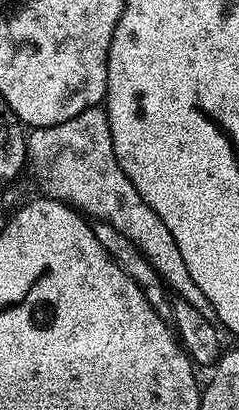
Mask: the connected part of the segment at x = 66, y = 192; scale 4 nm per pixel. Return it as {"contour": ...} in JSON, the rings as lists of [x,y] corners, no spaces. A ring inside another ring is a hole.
{"contour":[[[103,106],[86,109],[78,113],[78,117],[70,117],[70,121],[62,121],[53,127],[29,130],[26,142],[31,166],[33,163],[40,170],[40,179],[48,190],[45,192],[51,198],[79,209],[93,220],[114,225],[118,233],[124,233],[130,241],[134,241],[169,292],[188,301],[202,317],[211,321],[216,319],[212,302],[204,296],[202,289],[198,289],[190,269],[186,269],[186,261],[182,261],[182,253],[178,253],[178,245],[174,245],[170,229],[162,225],[162,217],[158,217],[158,213],[142,201],[134,185],[128,182],[126,173],[122,173],[118,157],[114,157],[112,152],[110,121]]]}

